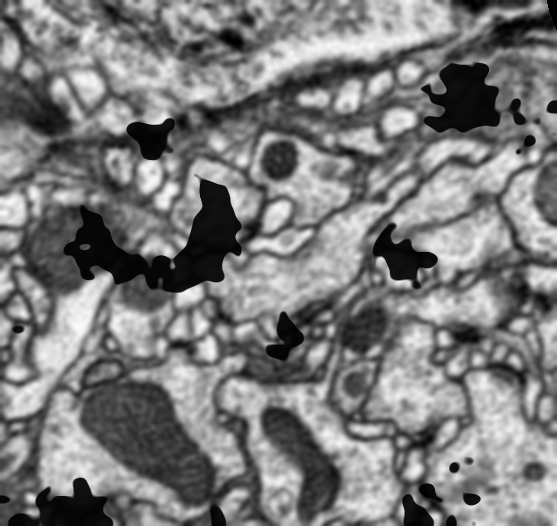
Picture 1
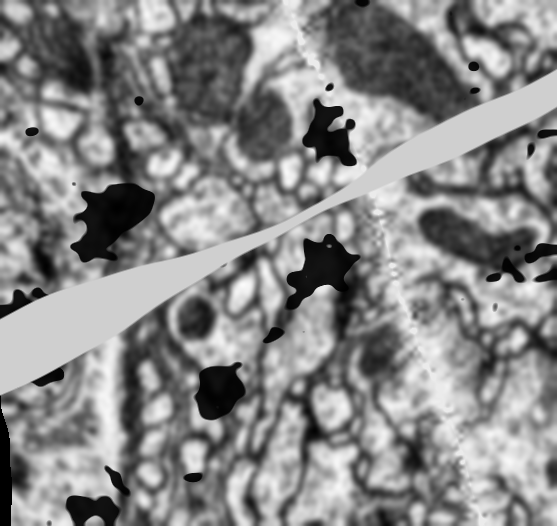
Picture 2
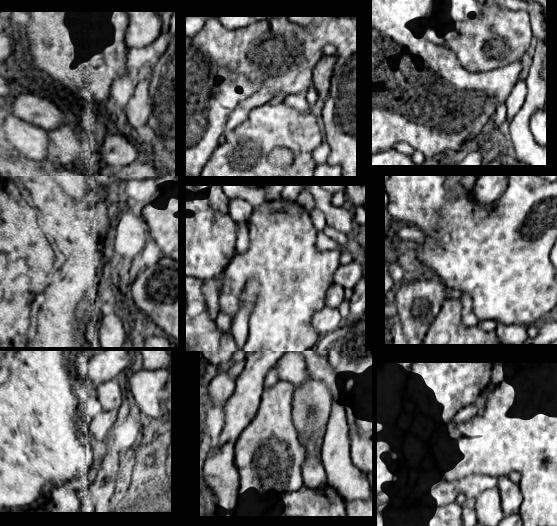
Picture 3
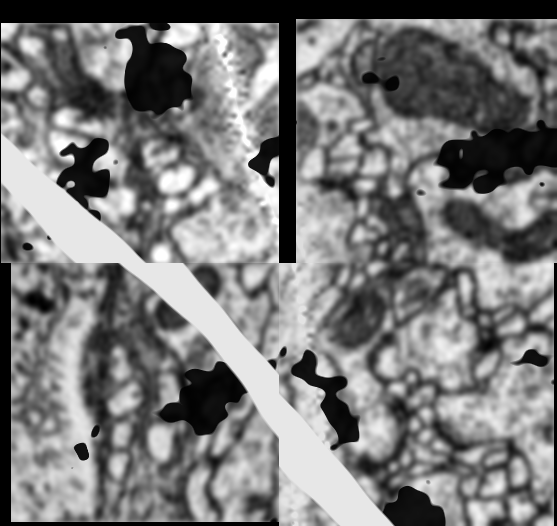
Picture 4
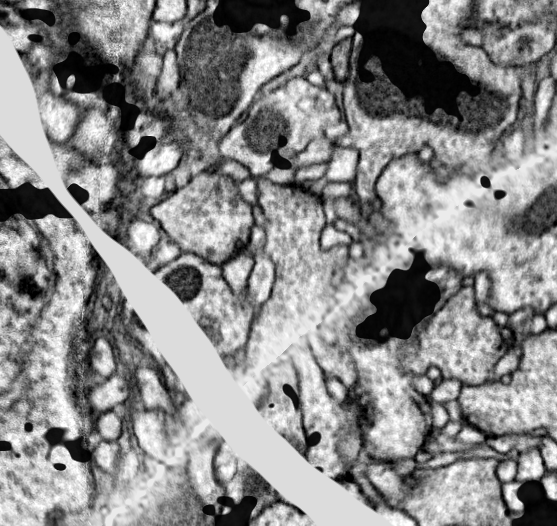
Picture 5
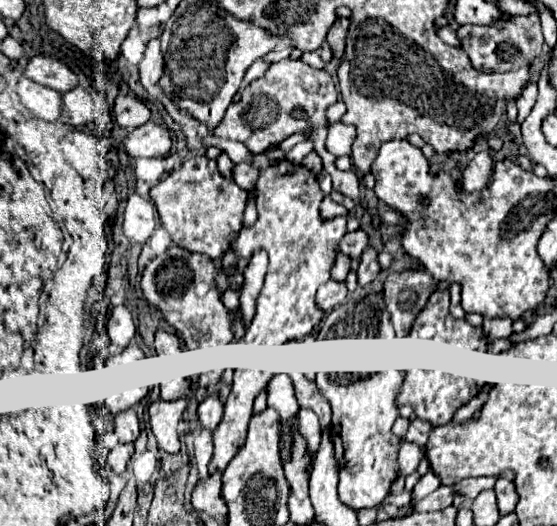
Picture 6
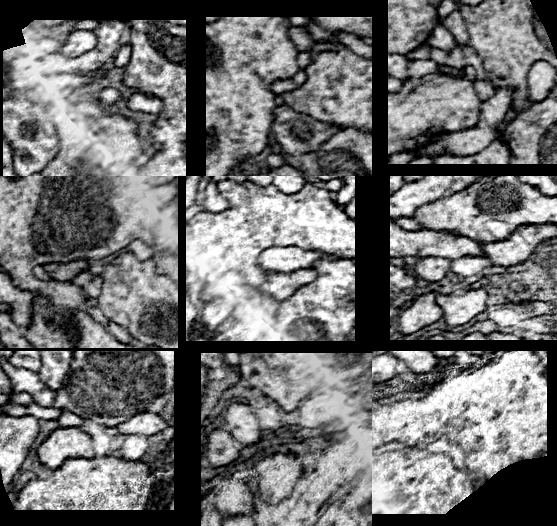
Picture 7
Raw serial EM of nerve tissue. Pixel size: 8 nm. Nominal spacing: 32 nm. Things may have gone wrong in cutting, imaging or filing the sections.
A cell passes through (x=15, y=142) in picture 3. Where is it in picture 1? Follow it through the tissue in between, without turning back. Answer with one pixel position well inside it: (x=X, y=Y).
(x=90, y=84)

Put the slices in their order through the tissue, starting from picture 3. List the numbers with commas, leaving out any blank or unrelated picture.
3, 6, 7, 5, 4, 1, 2

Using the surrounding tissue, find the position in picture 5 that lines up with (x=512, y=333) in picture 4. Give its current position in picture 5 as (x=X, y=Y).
(x=532, y=332)

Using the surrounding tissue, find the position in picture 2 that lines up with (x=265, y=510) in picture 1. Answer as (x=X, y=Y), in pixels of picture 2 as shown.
(x=520, y=196)

